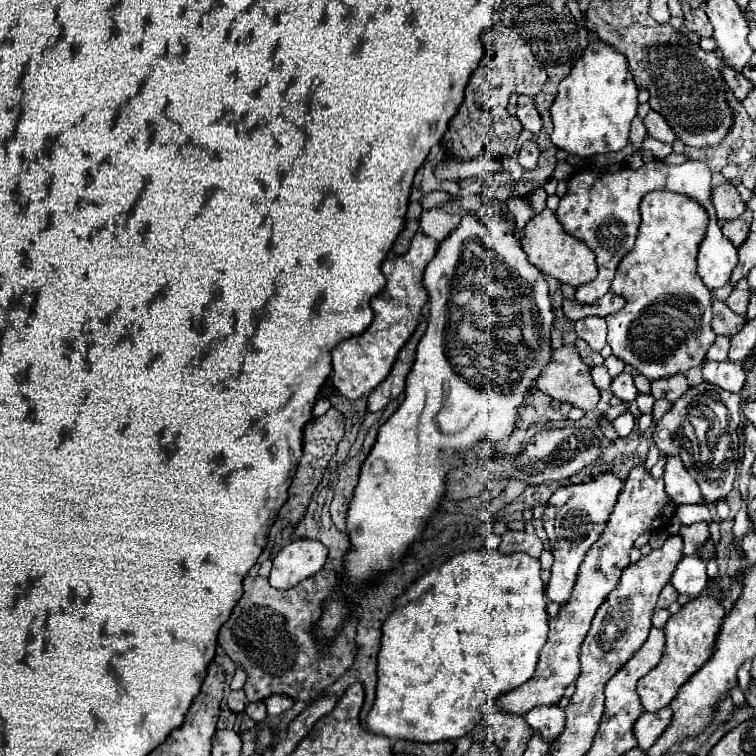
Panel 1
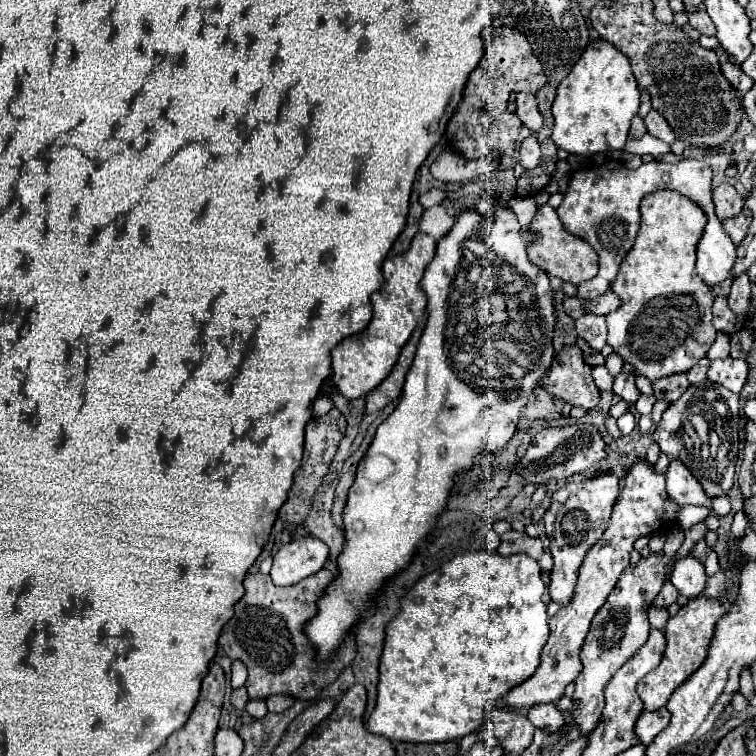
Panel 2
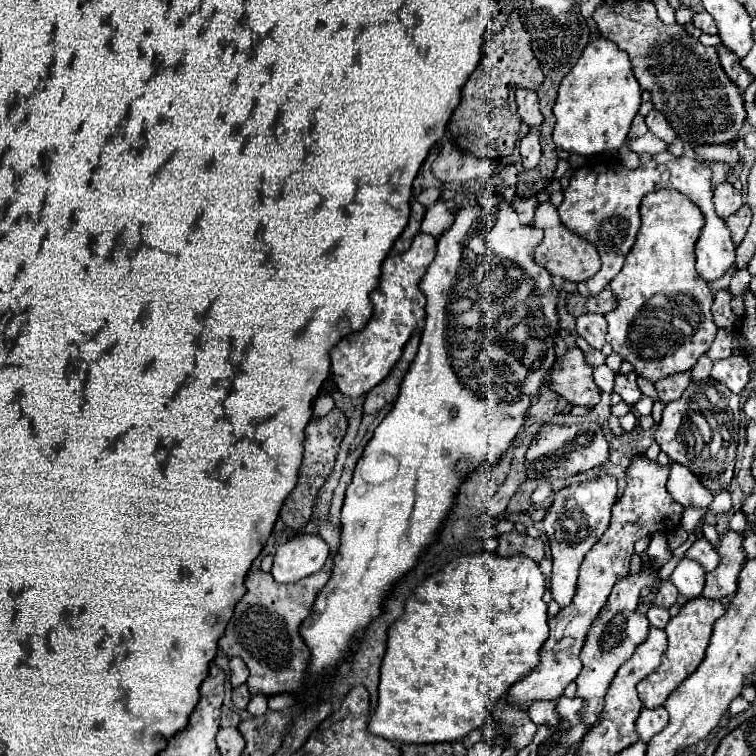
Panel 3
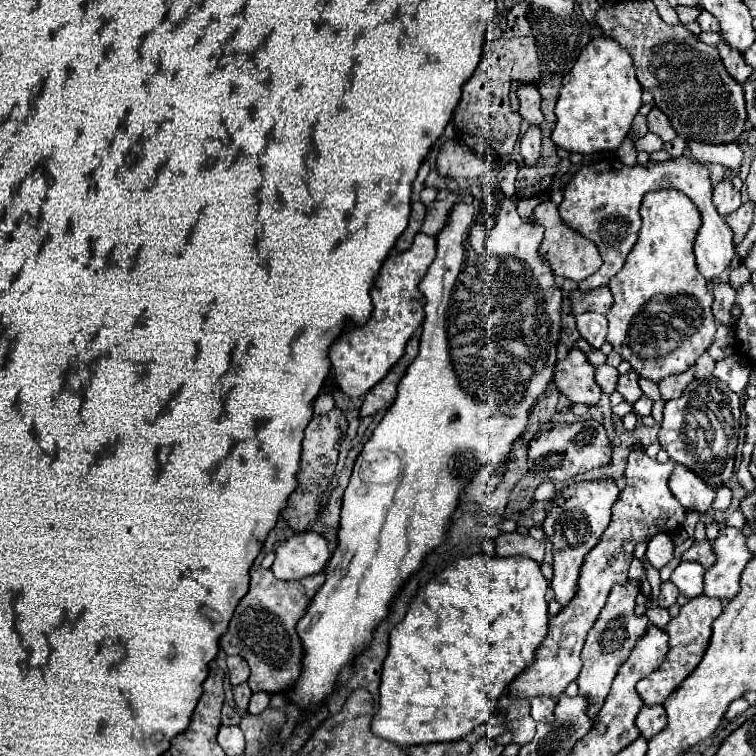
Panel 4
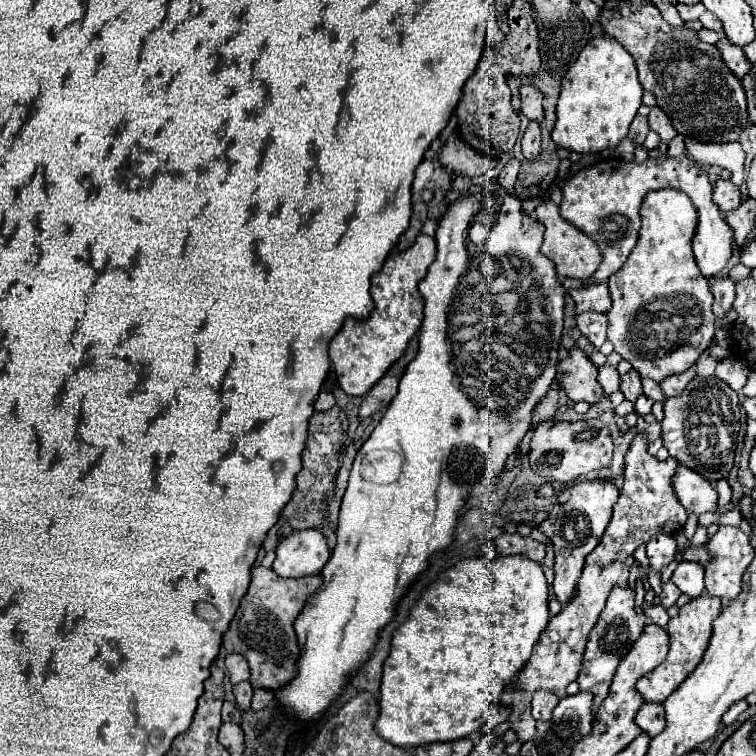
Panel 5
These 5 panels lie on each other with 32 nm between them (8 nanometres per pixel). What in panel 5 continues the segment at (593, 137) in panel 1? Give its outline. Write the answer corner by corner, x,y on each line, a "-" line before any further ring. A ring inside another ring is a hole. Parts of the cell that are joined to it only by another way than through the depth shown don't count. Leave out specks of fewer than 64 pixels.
596,38
582,48
576,64
572,64
562,78
562,92
556,104
558,120
552,130
552,140
560,148
584,154
616,148
626,138
640,104
642,86
632,56
616,44
616,40

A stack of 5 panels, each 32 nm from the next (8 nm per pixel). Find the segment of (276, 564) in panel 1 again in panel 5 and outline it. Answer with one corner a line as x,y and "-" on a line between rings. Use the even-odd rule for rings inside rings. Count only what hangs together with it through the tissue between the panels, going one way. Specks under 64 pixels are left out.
317,529
293,531
276,548
272,570
280,578
300,578
320,574
331,556
327,540

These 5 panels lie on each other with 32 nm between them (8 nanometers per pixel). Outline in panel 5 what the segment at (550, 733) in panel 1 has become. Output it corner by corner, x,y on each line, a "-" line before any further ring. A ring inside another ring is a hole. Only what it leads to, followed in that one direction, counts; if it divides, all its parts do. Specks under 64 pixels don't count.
536,692
532,698
532,716
534,720
550,720
552,710
558,704
558,696
552,696
552,692

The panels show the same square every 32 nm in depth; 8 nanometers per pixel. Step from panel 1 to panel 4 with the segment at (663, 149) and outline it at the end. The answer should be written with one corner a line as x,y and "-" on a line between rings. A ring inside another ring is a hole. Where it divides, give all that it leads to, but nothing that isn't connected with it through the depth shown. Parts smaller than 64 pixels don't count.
648,132
648,134
642,136
640,140
636,140
634,146
636,146
638,152
658,152
658,150
662,150
664,142
662,142
654,132

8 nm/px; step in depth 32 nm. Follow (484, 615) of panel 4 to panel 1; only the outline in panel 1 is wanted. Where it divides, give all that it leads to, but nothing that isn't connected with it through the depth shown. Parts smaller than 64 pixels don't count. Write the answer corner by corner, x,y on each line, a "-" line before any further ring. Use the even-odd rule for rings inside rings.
468,550
450,560
446,560
440,568
426,572
418,578
402,596
396,598
394,610
382,624
382,642
378,652
378,684
376,684
376,700
372,710
366,716
366,724
374,734
396,736
404,740
416,742
442,742
442,740
456,740
466,736
476,724
482,720
482,704
502,696
518,688
520,684
528,682
534,674
538,664
538,654
542,644
548,638
548,614
546,614
546,600
544,600
544,582
540,578
540,562
524,552
502,554
498,550

